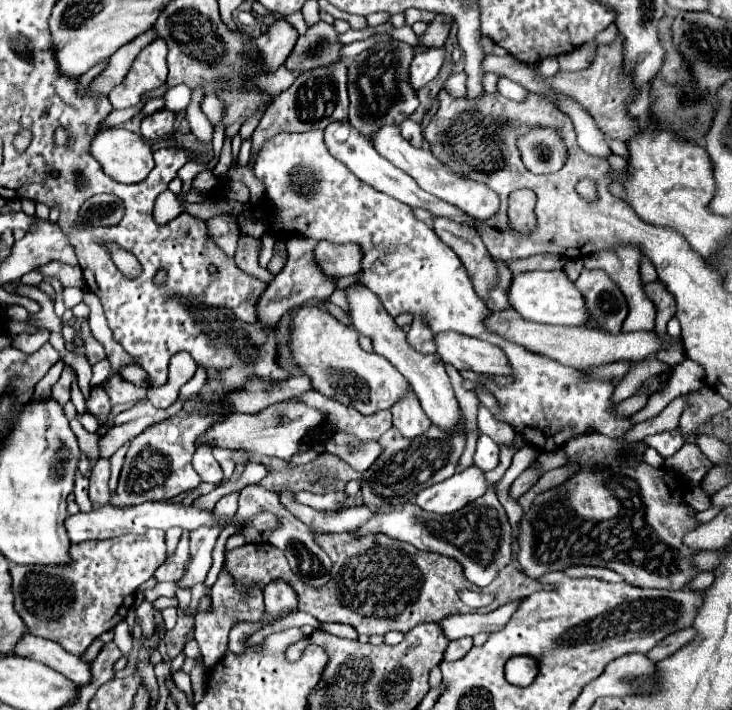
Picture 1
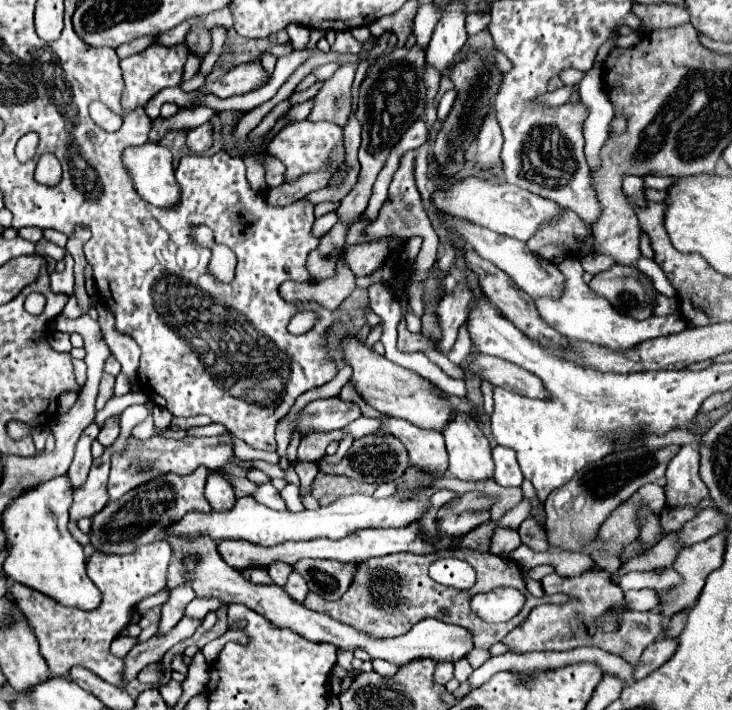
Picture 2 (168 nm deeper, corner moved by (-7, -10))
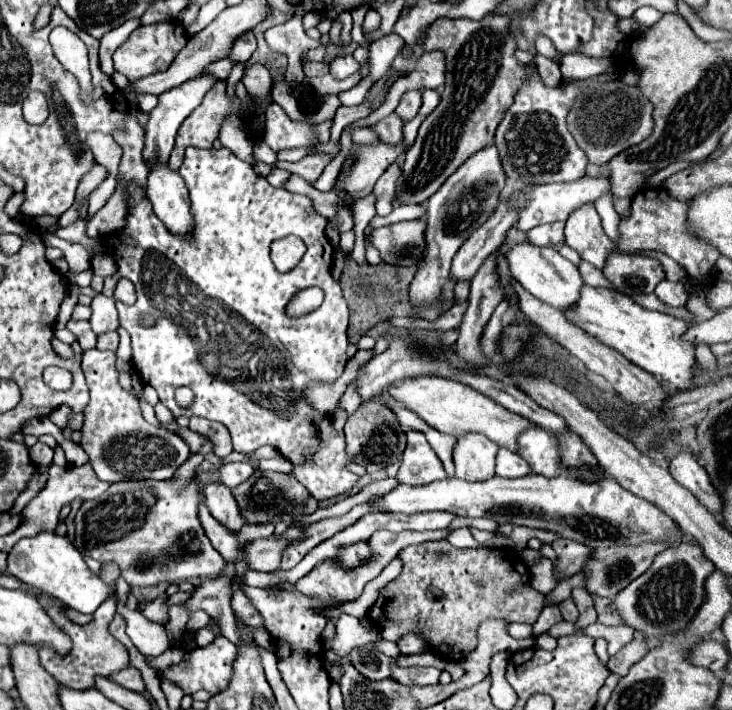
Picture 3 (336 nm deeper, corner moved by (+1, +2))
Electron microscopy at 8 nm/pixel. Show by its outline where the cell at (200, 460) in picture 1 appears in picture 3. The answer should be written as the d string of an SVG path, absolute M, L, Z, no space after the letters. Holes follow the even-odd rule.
M208 484L204 488L204 502L210 508L210 514L230 532L238 532L244 526L244 520L238 512L234 496L230 494L230 488L222 484Z

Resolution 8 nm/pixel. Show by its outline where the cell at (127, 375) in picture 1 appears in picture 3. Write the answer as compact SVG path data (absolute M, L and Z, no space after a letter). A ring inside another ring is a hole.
M98 294L92 300L92 318L90 318L92 330L96 334L116 330L118 328L118 312L112 298L106 298L104 294Z

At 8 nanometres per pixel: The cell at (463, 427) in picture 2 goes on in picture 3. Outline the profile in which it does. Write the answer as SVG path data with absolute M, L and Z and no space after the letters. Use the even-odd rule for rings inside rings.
M464 434L458 438L456 448L454 448L454 464L456 464L456 476L462 480L470 480L470 482L484 482L496 476L494 466L496 466L496 452L498 446L488 440L482 434Z

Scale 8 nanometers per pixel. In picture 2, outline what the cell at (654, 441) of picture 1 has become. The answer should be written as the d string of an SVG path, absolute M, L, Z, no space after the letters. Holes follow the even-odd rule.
M682 446L678 454L670 460L666 470L666 506L684 506L698 504L708 496L706 484L698 474L700 454L694 446Z

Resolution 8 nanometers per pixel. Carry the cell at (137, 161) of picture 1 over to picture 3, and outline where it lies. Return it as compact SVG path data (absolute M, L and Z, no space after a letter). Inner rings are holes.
M160 164L154 166L148 174L148 200L152 202L156 216L172 234L180 238L192 234L196 222L190 212L188 188L178 172Z

